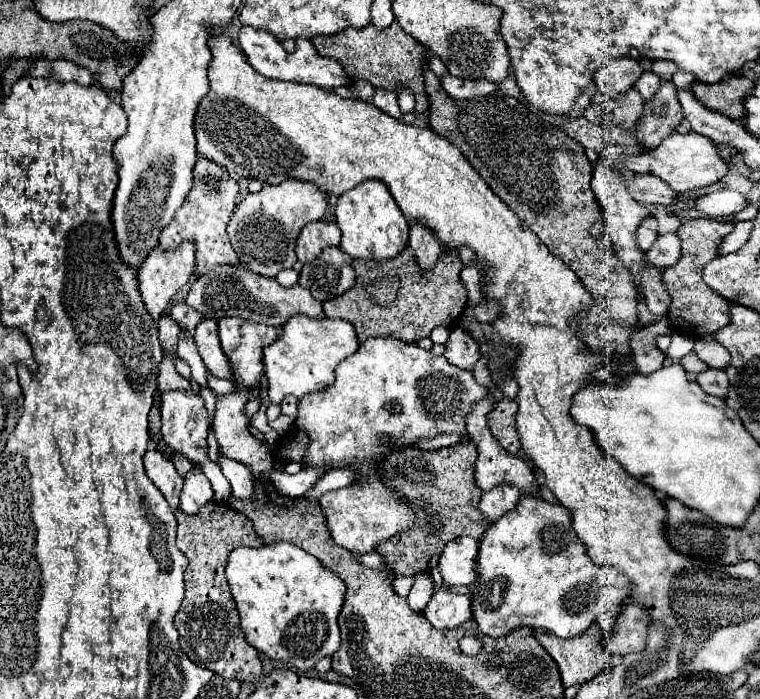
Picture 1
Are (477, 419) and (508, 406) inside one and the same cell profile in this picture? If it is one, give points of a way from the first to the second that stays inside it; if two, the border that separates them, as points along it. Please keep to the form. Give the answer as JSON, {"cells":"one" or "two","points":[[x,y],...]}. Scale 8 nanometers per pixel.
{"cells":"two","points":[[496,404],[495,408],[487,415],[487,425],[496,442],[505,451],[518,454]]}

